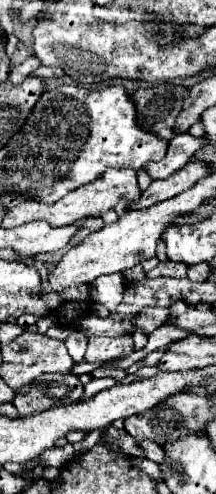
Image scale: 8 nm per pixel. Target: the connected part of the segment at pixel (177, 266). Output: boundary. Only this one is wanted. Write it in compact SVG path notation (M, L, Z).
M168 260L160 262L154 269L146 273L147 278L157 278L160 276L187 276L188 266Z

